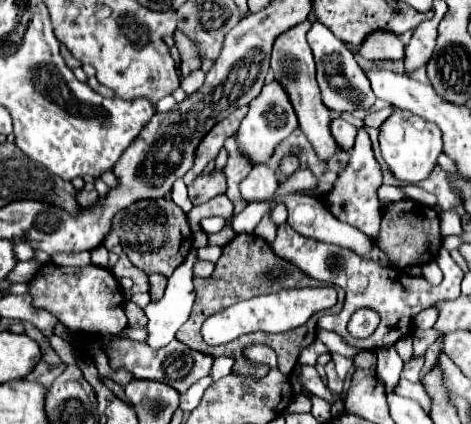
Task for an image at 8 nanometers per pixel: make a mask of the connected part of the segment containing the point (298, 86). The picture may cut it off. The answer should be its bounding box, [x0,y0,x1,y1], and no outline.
[271,20,341,162]

